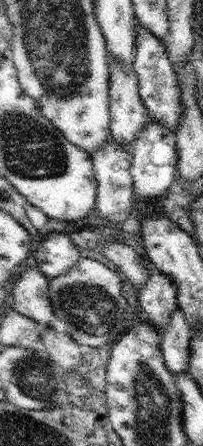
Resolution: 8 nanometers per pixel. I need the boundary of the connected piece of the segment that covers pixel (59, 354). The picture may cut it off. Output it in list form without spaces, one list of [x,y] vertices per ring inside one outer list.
[[[53,326],[44,328],[41,340],[50,359],[63,368],[64,373],[75,373],[83,362],[82,346],[67,332],[56,332]]]

